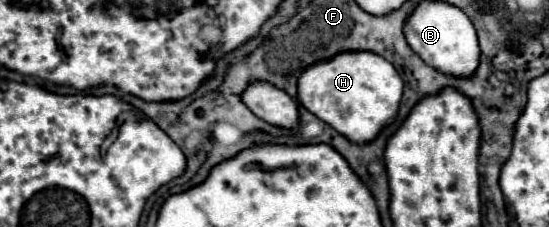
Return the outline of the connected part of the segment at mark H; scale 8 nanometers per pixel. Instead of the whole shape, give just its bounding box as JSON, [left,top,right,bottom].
[298,51,402,143]

